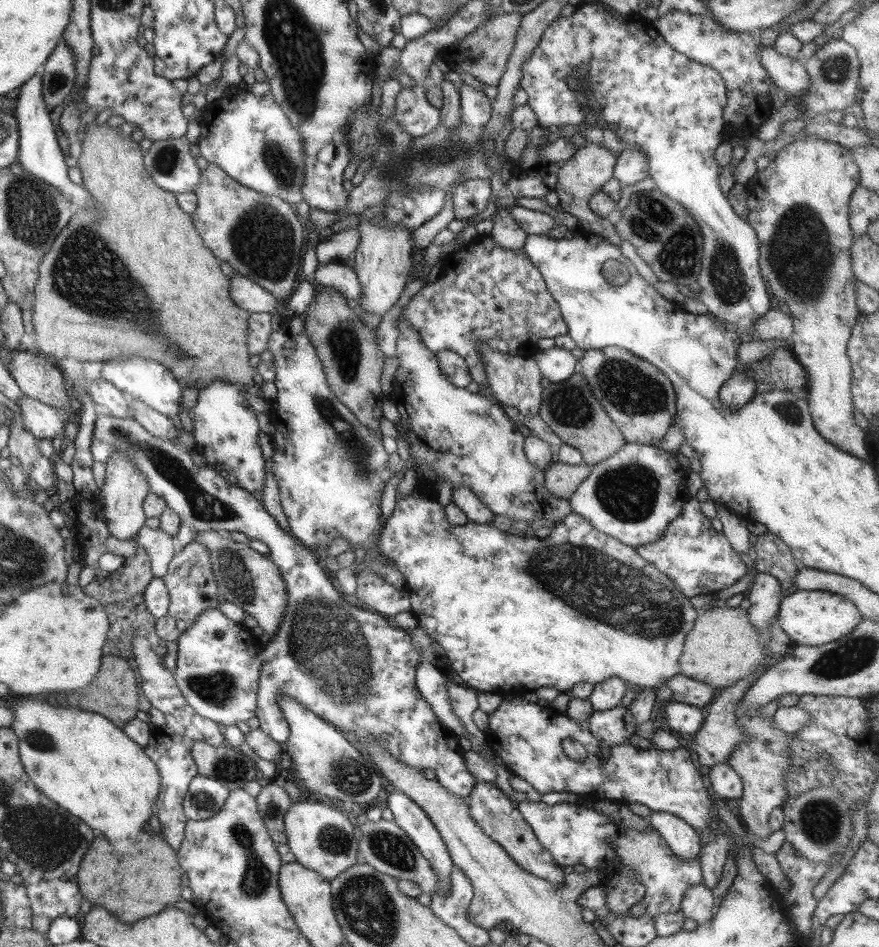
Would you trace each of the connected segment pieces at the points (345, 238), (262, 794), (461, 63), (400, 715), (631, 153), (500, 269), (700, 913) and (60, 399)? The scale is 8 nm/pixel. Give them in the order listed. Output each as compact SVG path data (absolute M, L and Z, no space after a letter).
M359 226L345 228L334 233L328 241L321 241L316 248L318 265L341 261L346 262L348 255L356 252L359 244Z
M268 781L265 787L261 788L255 799L262 821L276 845L281 861L283 863L295 862L296 858L288 846L284 826L284 817L290 809L292 799L288 797L288 793L282 786L272 781Z
M520 12L492 15L464 39L456 40L454 44L440 49L438 55L442 56L451 68L460 68L460 72L464 70L464 74L472 74L483 84L497 86L514 48L522 17Z
M98 412L90 449L92 458L104 464L114 454L114 450L126 452L132 458L132 462L144 474L150 492L158 494L165 500L167 507L172 508L180 517L181 524L176 536L185 547L194 542L198 533L229 531L244 532L248 538L261 540L270 548L270 560L280 568L281 578L285 582L287 608L276 637L259 655L263 664L258 683L256 718L260 721L260 730L264 734L280 744L288 740L291 729L278 703L280 694L284 694L294 698L298 704L302 704L309 712L335 728L342 728L344 732L350 732L358 738L370 736L370 740L376 740L380 746L384 746L396 760L416 770L434 770L435 780L446 790L468 802L474 788L474 776L464 763L464 750L456 745L457 735L443 726L416 686L416 668L422 663L423 657L413 644L410 632L396 628L389 618L349 605L342 594L335 590L328 570L322 565L316 552L303 546L292 534L284 532L274 517L268 514L262 501L258 501L246 490L232 486L207 464L193 464L190 453L176 445L176 440L156 437L132 418L121 419Z
M627 146L617 158L613 174L622 186L637 184L649 178L648 157L635 146Z
M480 236L468 243L441 264L438 279L416 294L409 305L404 307L408 321L420 334L430 352L452 350L462 357L468 365L473 381L487 394L486 368L478 354L478 341L488 343L492 351L506 353L515 357L533 358L540 350L538 342L544 338L554 338L568 333L560 306L546 288L544 277L524 253L502 249L489 236Z
M698 883L686 890L682 899L681 910L685 918L696 920L698 925L704 924L714 917L715 896L704 883Z
M26 351L12 352L6 364L10 375L25 396L71 412L74 404L68 398L64 387L64 373L41 356L30 356Z

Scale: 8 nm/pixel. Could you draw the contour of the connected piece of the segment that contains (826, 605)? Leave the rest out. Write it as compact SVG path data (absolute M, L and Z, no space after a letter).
M798 591L783 598L777 622L796 645L818 647L835 642L852 632L863 620L853 602L822 591Z

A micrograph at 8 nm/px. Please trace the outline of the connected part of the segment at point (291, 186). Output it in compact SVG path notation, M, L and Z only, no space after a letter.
M267 81L256 82L250 86L244 82L231 85L226 99L219 99L206 107L206 115L201 124L203 132L197 145L200 156L203 156L208 163L216 164L244 187L264 195L280 197L293 207L304 199L302 194L302 187L305 184L303 141L290 125L281 107L275 102L271 86Z

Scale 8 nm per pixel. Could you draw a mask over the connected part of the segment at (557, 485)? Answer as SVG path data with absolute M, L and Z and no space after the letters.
M584 462L570 466L568 464L553 463L546 468L546 490L556 498L569 500L576 489L586 480L593 467Z

